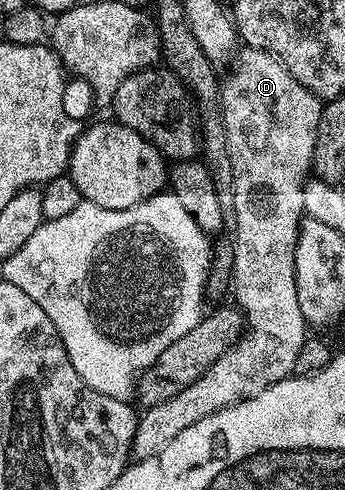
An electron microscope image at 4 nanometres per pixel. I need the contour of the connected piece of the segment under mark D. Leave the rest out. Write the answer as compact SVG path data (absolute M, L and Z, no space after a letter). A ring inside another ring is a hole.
M242 49L232 66L233 71L226 78L224 75L221 82L221 115L223 128L227 128L227 148L231 152L233 169L235 208L231 218L237 221L231 294L237 297L235 302L243 315L245 331L231 349L223 352L223 356L219 356L219 360L215 360L215 364L211 364L211 368L207 368L207 372L195 380L195 384L183 388L179 396L171 396L171 400L163 404L148 407L145 414L140 415L132 453L137 460L163 452L163 448L167 448L167 444L171 444L171 440L175 440L183 428L191 428L195 420L203 420L203 416L211 416L223 408L234 406L236 402L263 392L263 388L290 377L294 373L295 356L299 356L299 348L303 348L307 337L307 323L299 308L299 292L295 288L295 244L299 240L301 220L306 217L303 179L313 165L323 102L303 88L303 84L299 84L299 80L287 72L279 59L265 50Z

